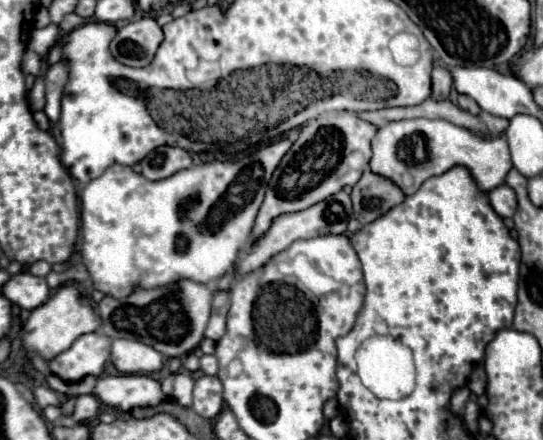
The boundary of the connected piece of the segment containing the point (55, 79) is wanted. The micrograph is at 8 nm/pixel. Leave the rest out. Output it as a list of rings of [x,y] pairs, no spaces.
[[[59,60],[57,64],[49,66],[45,72],[45,96],[47,96],[45,114],[49,116],[51,122],[59,120],[59,100],[61,100],[63,86],[67,84],[67,78],[69,78],[67,60]]]

